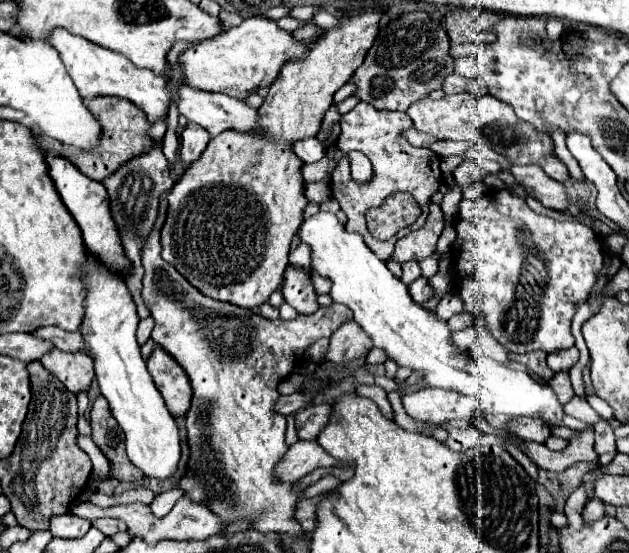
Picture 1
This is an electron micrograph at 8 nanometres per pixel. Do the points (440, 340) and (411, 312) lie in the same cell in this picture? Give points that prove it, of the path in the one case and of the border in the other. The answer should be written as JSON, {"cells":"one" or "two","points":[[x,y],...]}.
{"cells":"one","points":[[424,327]]}

